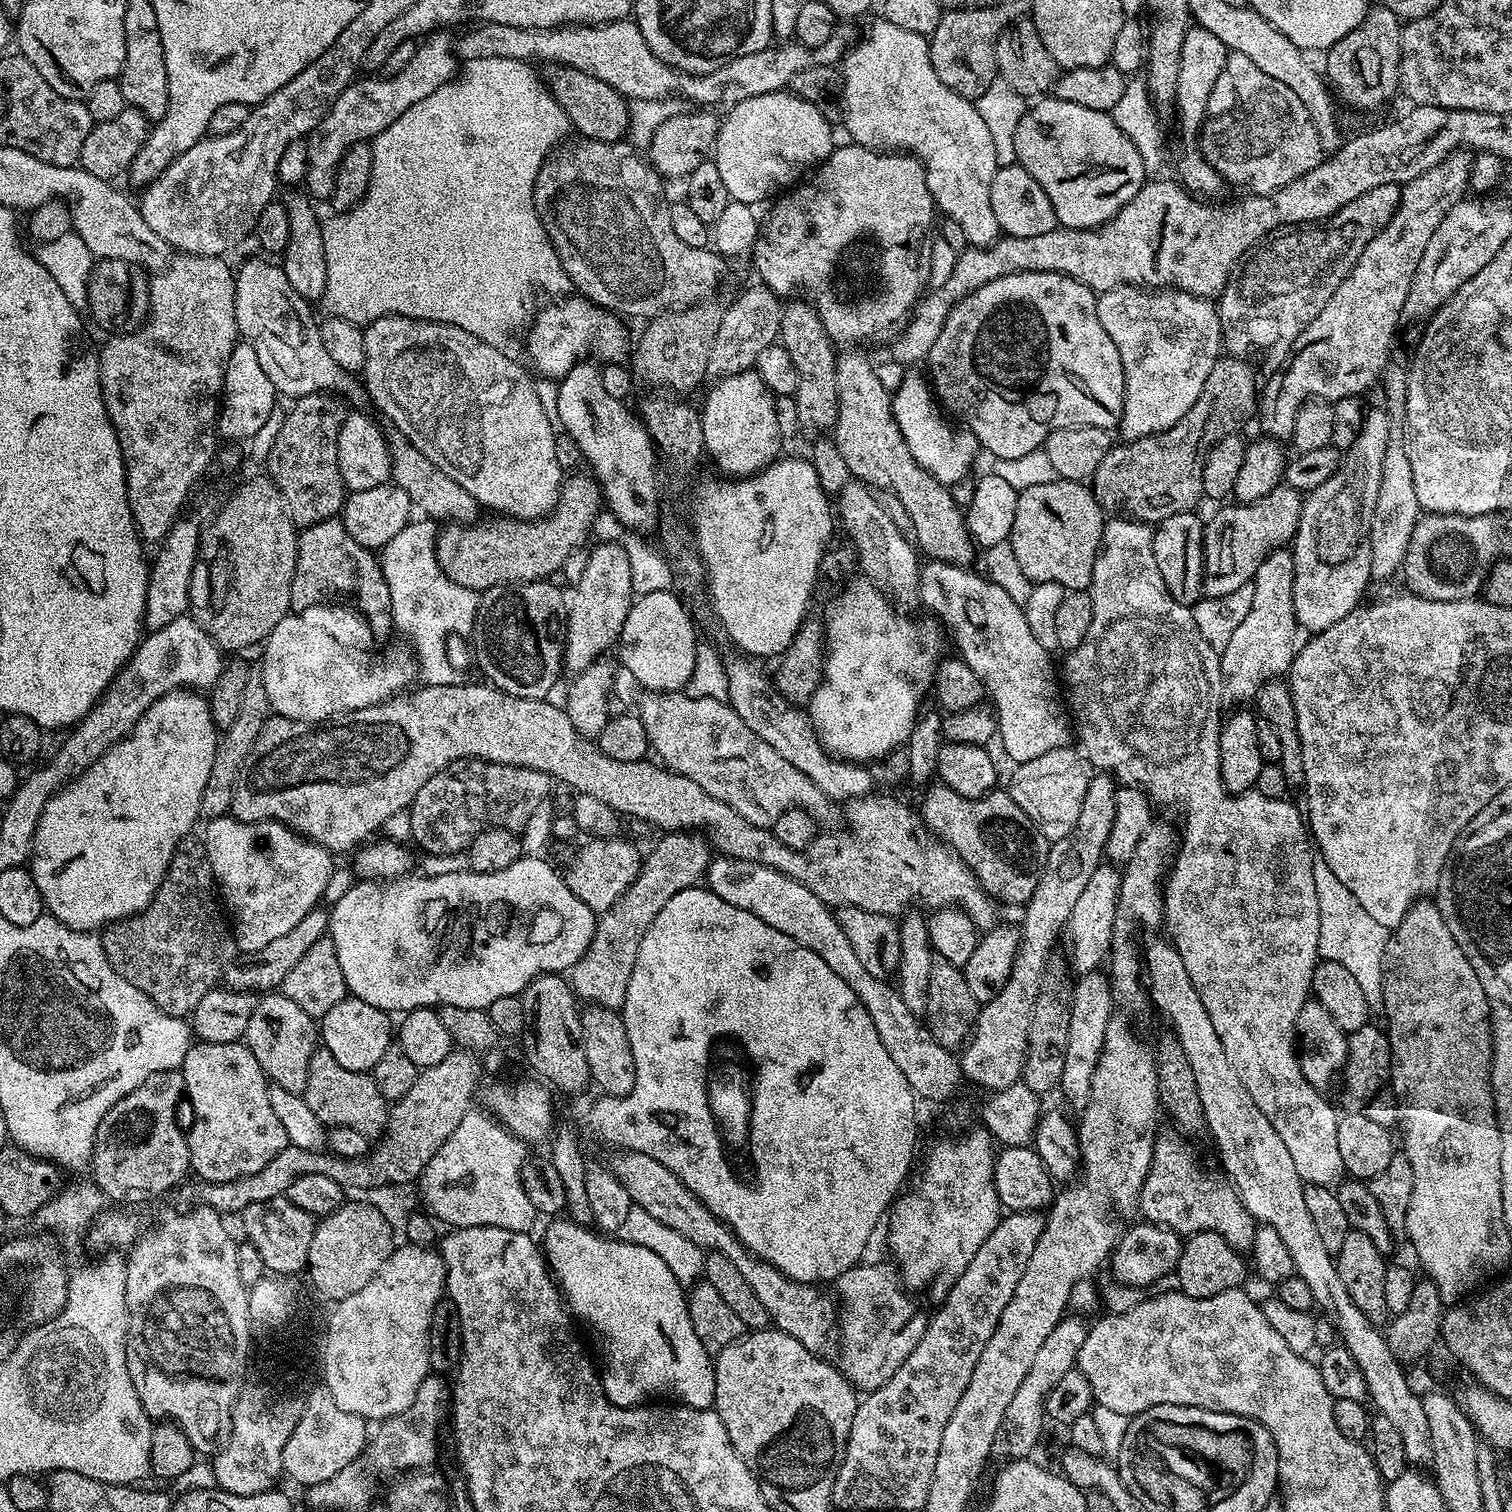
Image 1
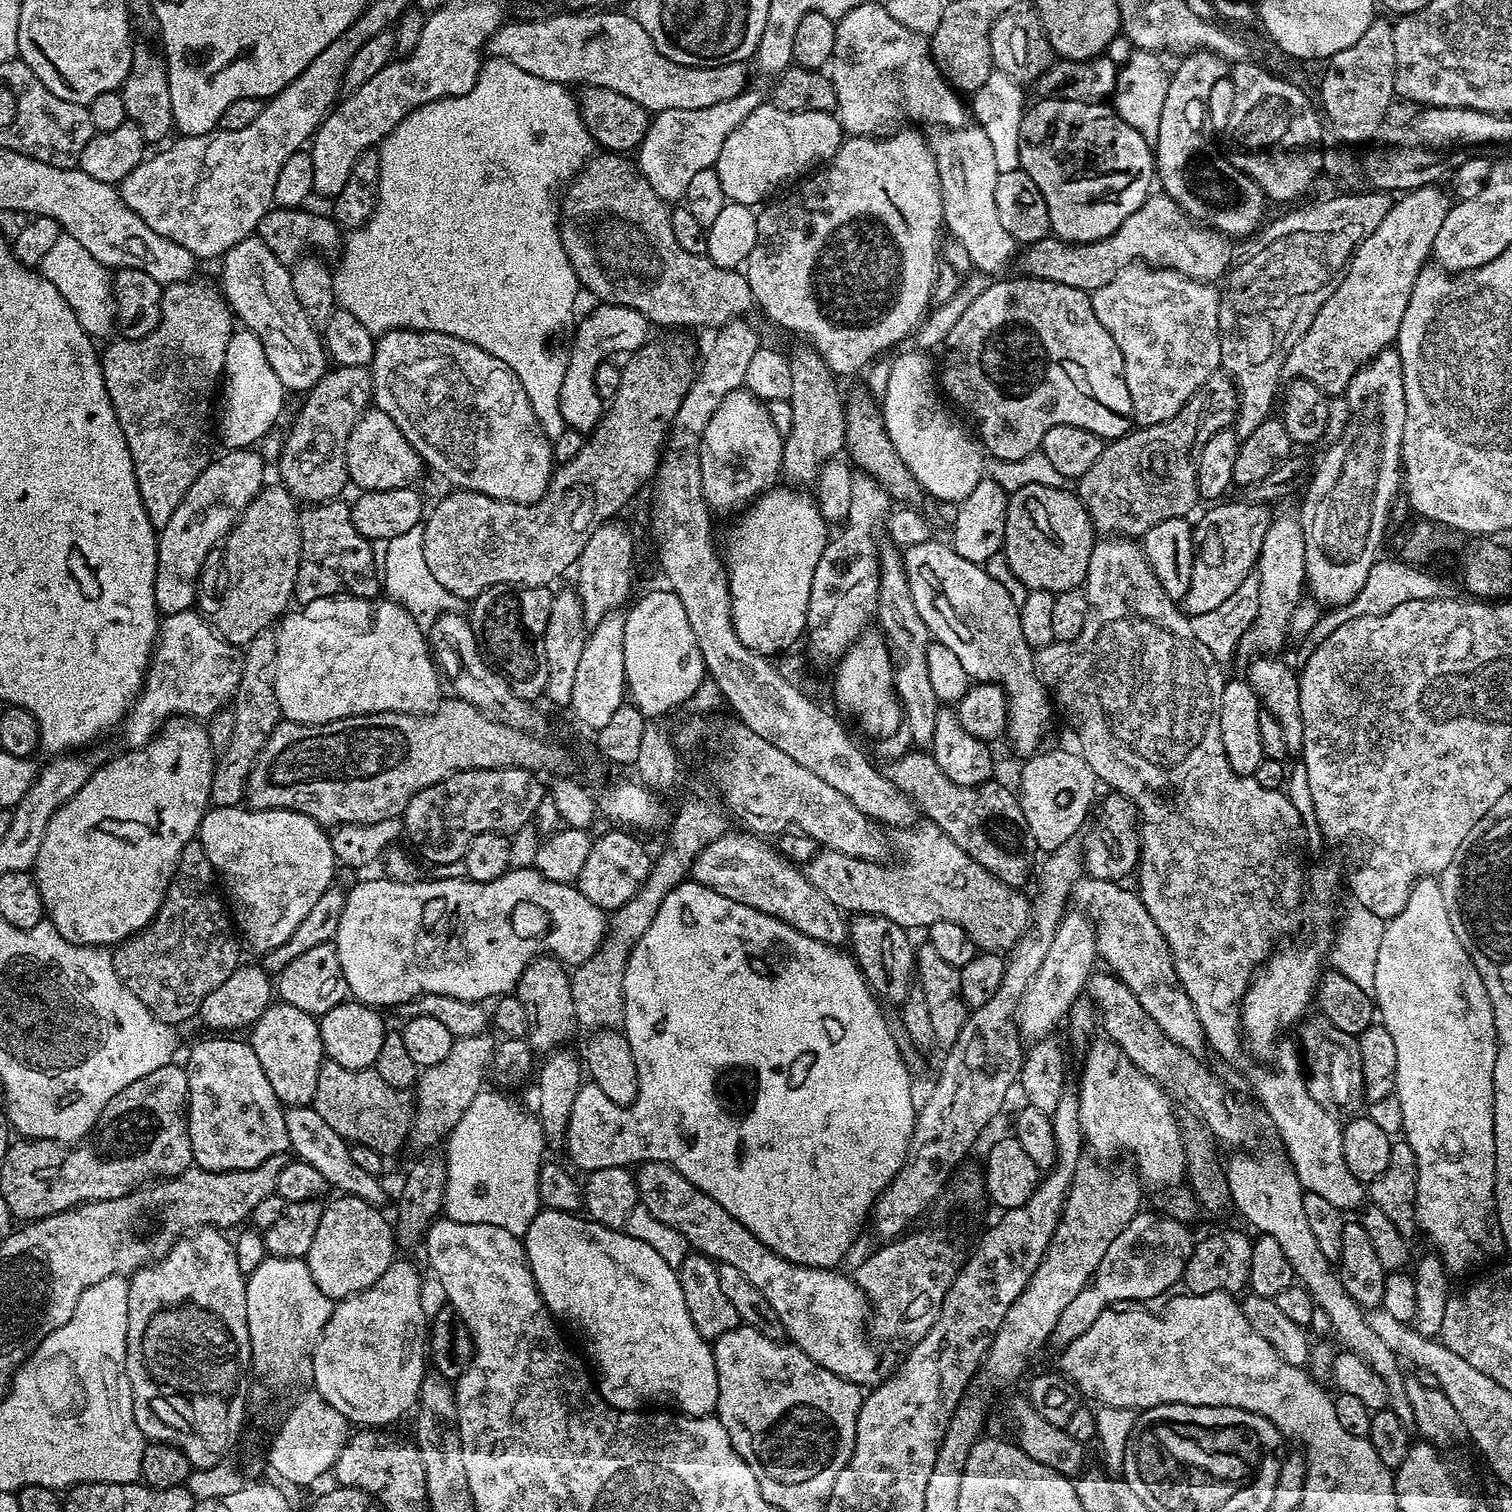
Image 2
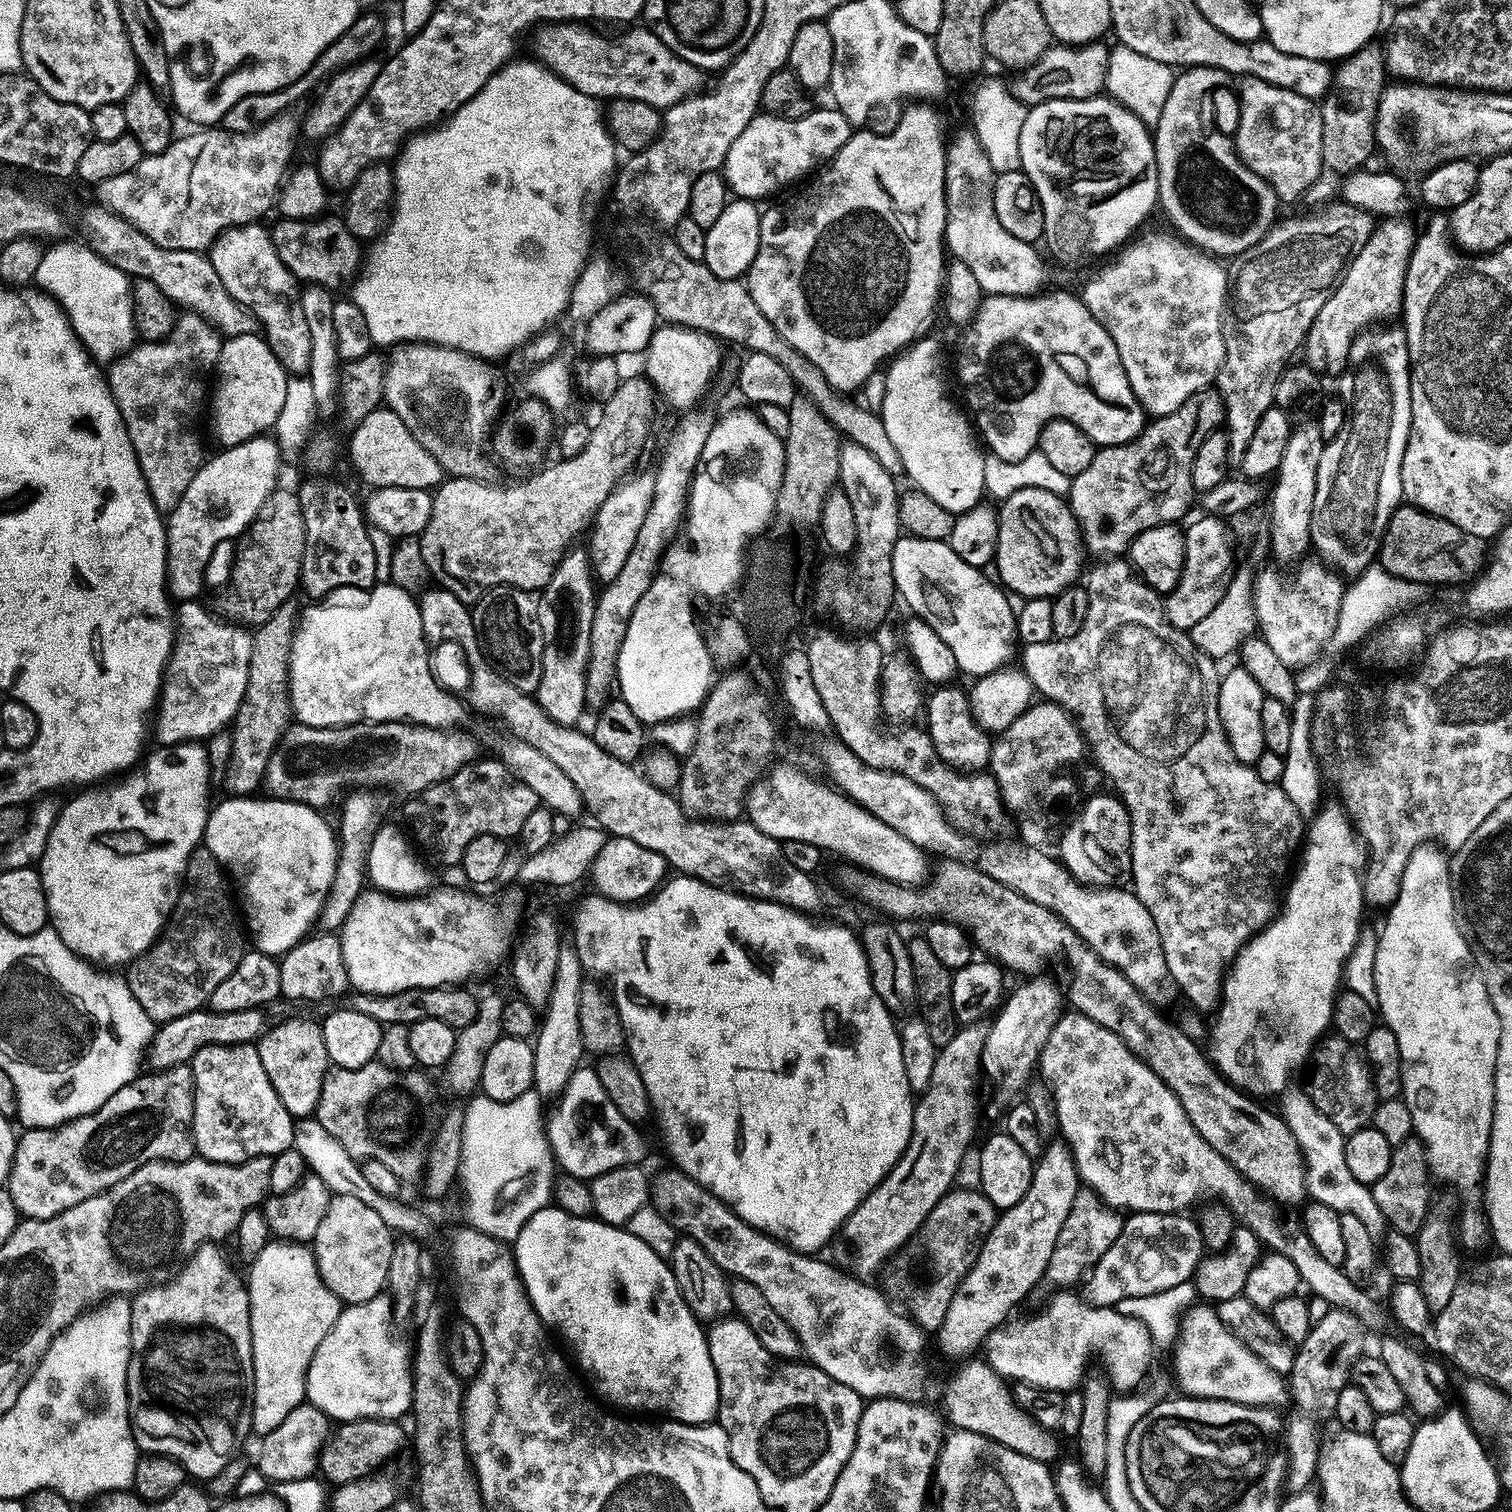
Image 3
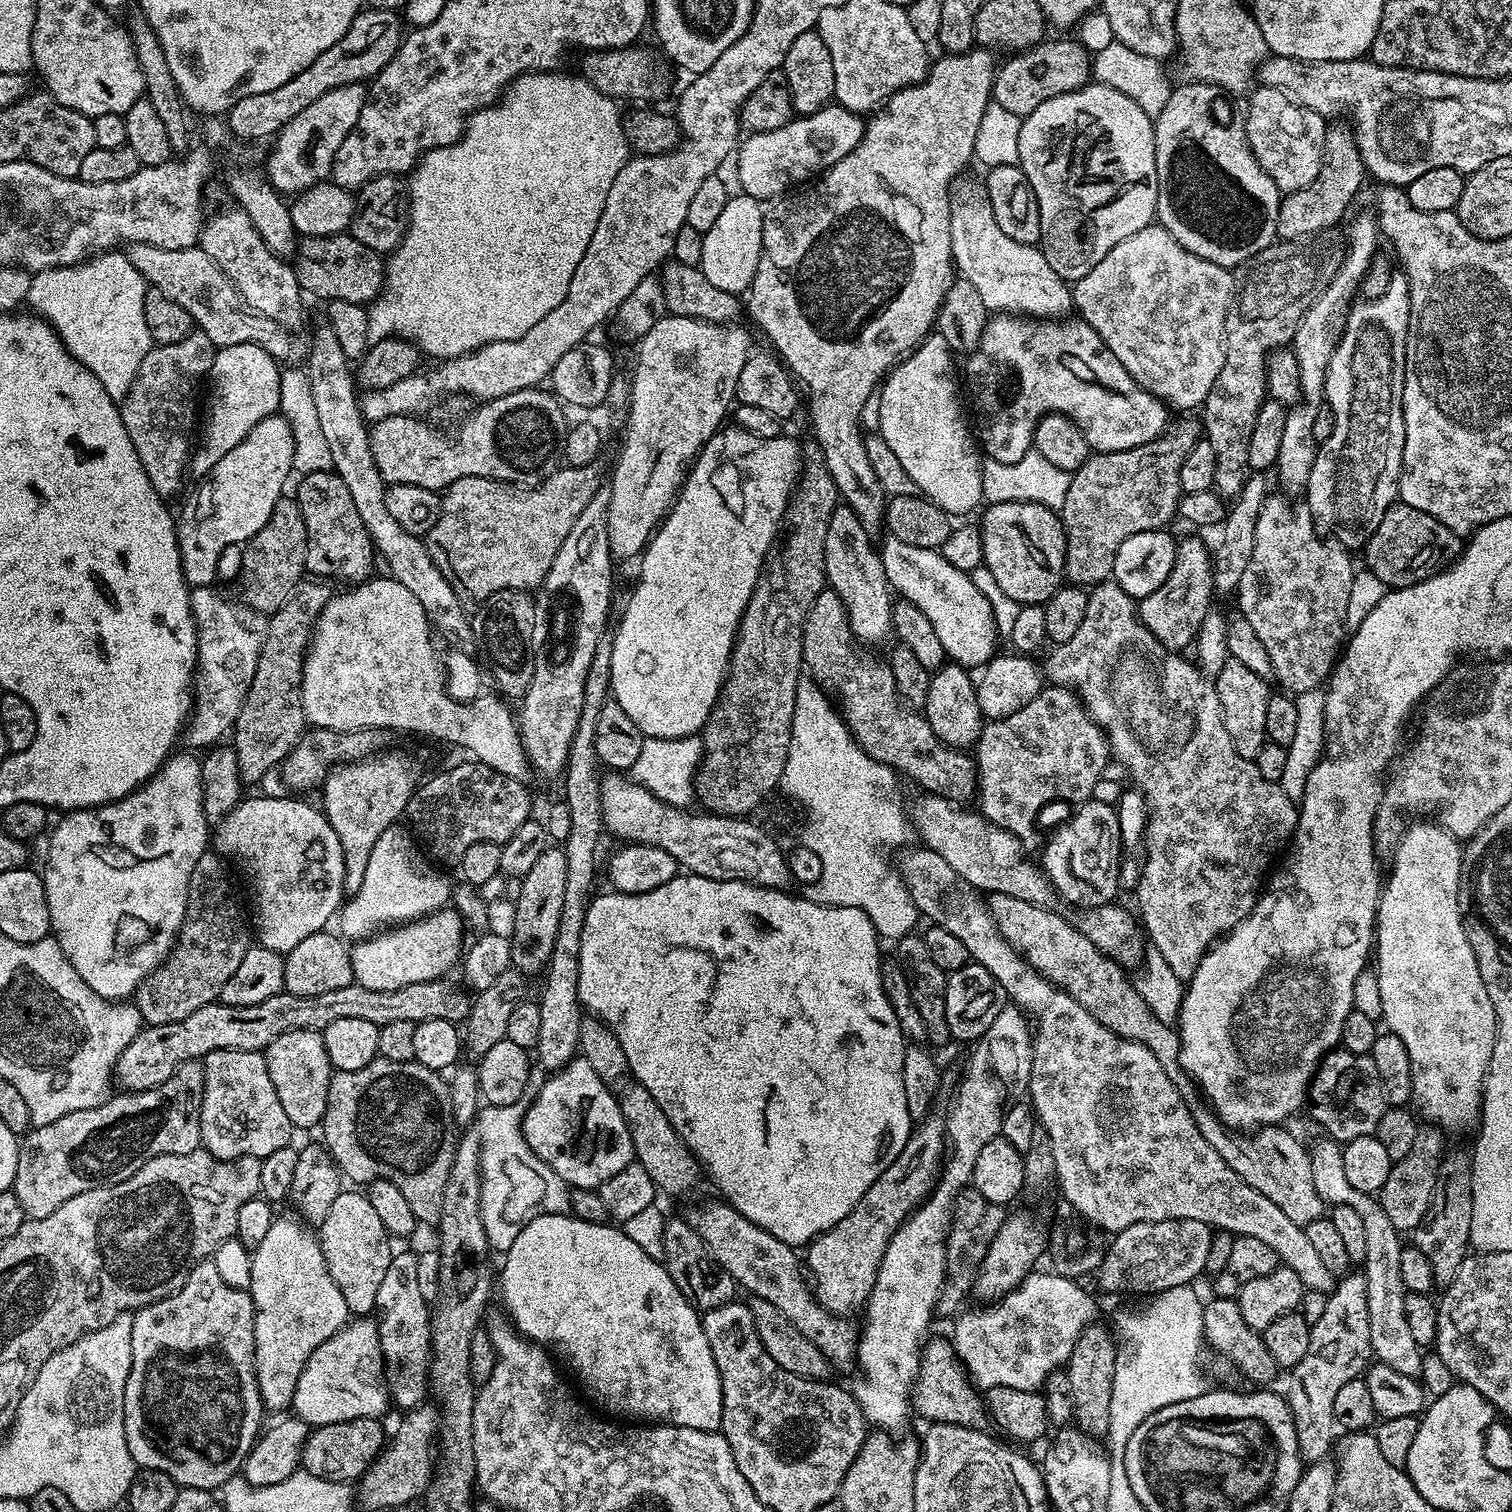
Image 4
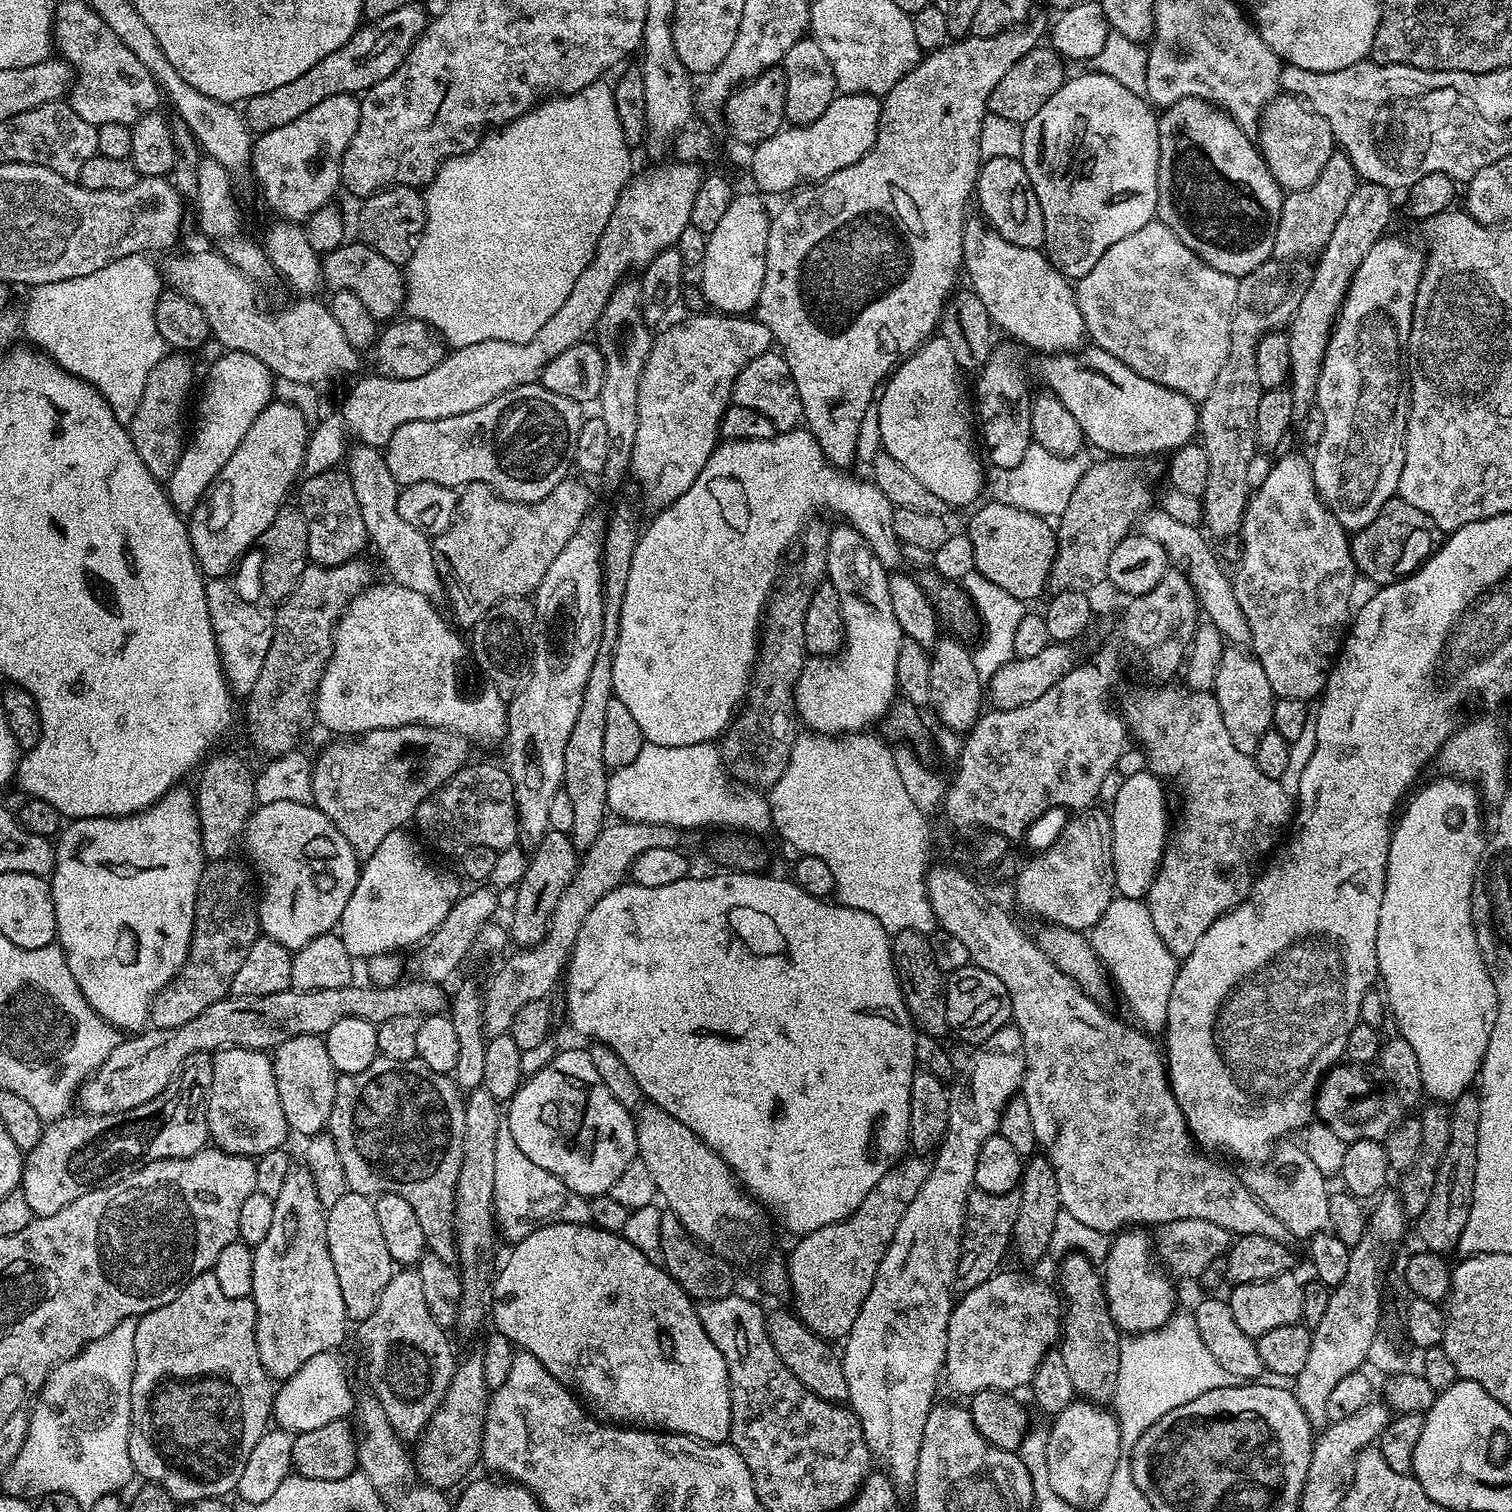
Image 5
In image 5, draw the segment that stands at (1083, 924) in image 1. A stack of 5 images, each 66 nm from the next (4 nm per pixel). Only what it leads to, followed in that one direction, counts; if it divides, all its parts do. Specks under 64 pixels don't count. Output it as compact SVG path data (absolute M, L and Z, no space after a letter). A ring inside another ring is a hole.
M1016 1027L999 1028L990 1034L990 1038L975 1045L971 1052L972 1057L965 1062L964 1069L961 1072L959 1069L951 1081L946 1130L931 1157L926 1182L922 1182L922 1190L914 1194L914 1202L910 1202L906 1214L902 1214L902 1222L898 1222L898 1230L894 1230L894 1238L870 1286L870 1294L866 1294L858 1310L858 1318L854 1318L854 1326L842 1341L847 1403L862 1426L869 1453L875 1459L876 1456L880 1459L879 1467L901 1493L911 1493L916 1483L922 1430L926 1426L928 1411L934 1407L932 1398L936 1394L936 1375L939 1377L944 1367L956 1267L966 1235L964 1211L968 1205L968 1195L974 1190L978 1150L982 1150L986 1138L999 1133L1002 1110L1024 1086L1026 1054L1022 1046L1022 1034Z

